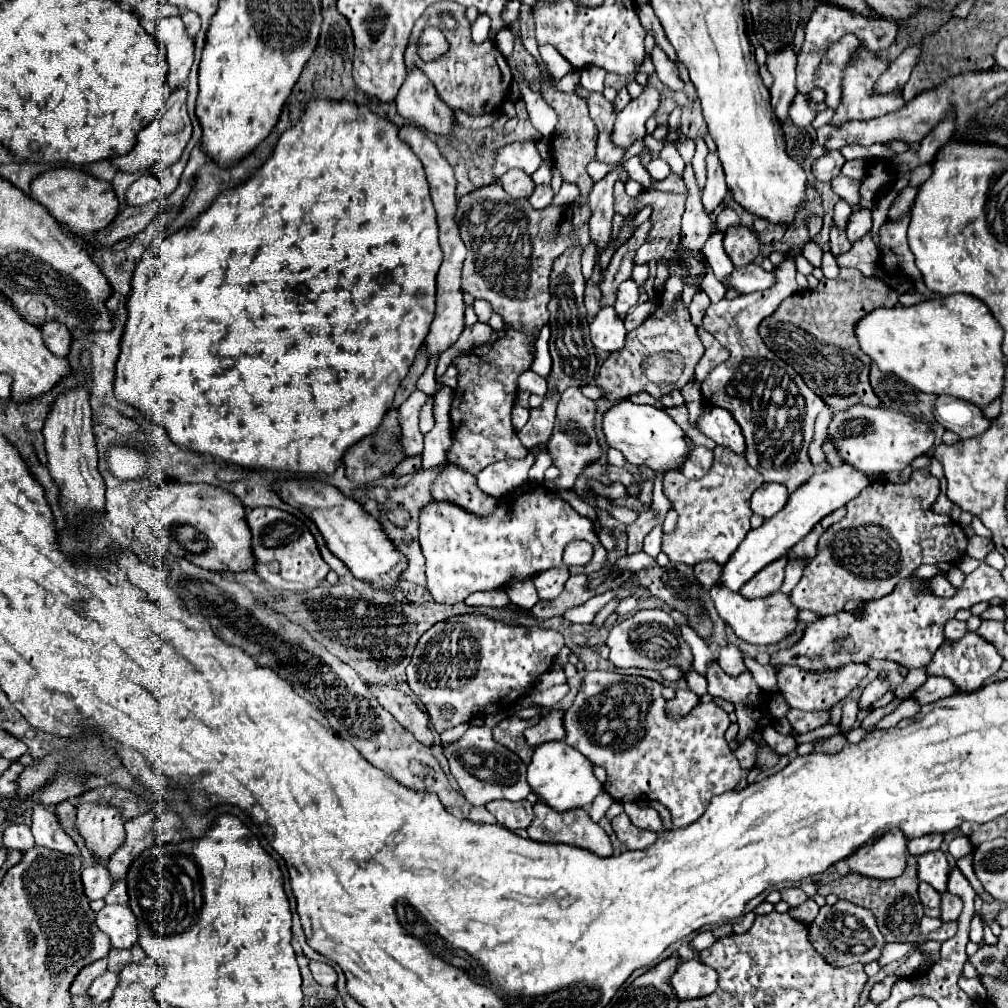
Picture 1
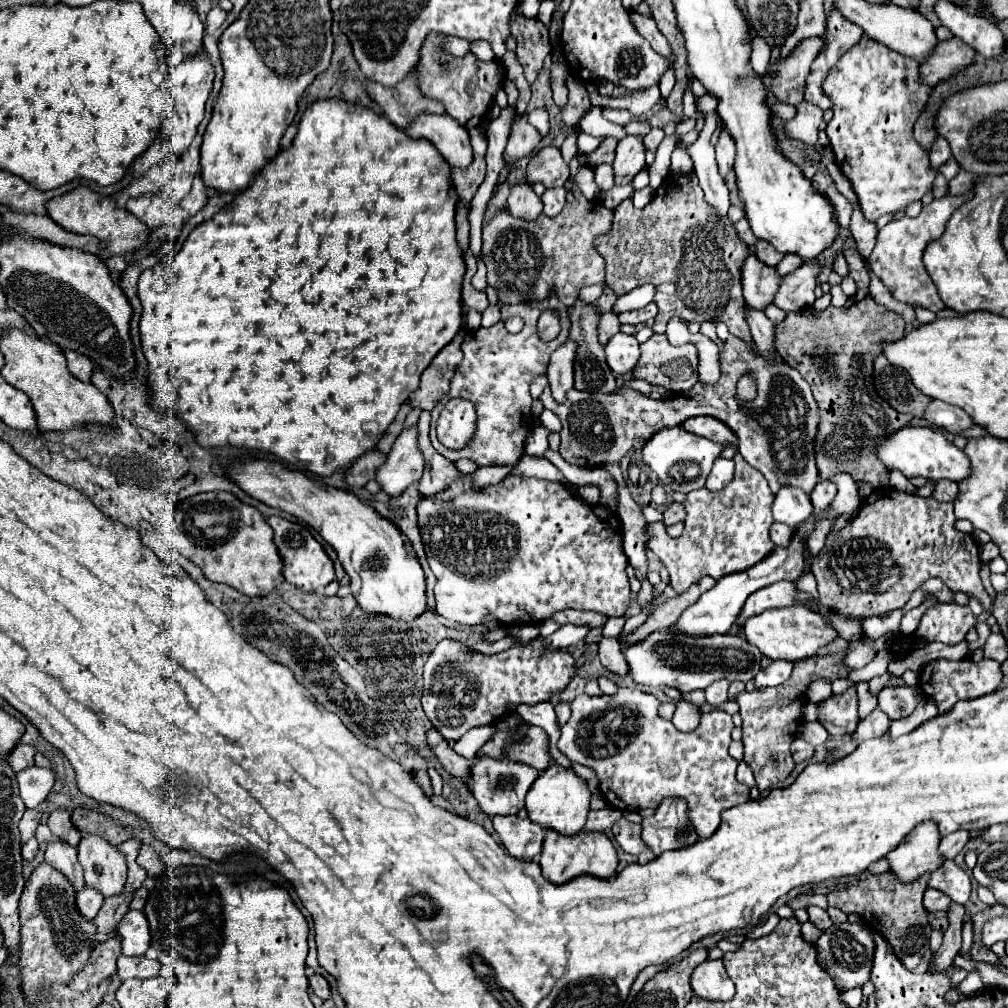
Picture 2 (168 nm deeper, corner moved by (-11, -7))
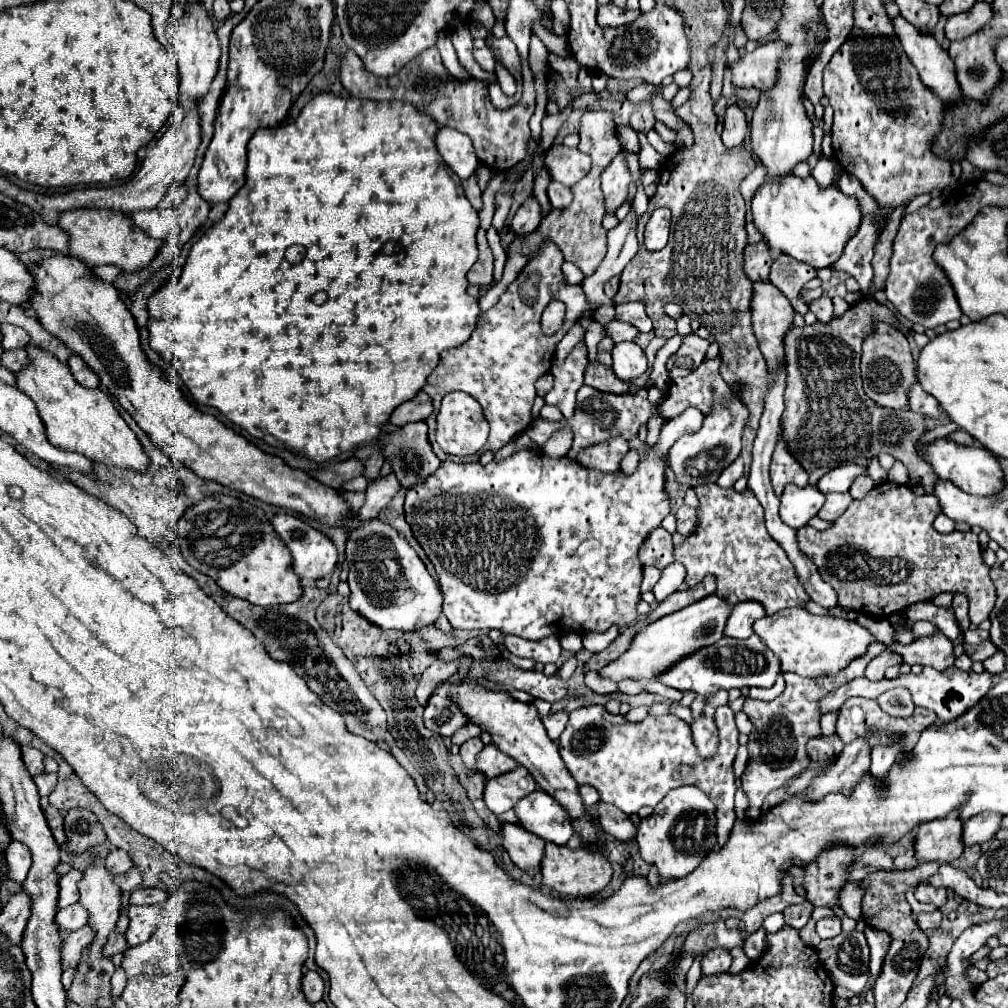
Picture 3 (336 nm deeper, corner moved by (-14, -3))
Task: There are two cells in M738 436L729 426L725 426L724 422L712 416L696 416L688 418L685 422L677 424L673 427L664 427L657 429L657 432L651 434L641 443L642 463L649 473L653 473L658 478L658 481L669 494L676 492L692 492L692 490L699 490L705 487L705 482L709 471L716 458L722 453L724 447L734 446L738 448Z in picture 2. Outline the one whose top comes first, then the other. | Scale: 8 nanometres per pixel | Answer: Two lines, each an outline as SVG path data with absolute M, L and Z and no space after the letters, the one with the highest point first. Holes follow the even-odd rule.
M712 416L688 418L685 422L681 423L681 427L685 428L688 432L717 442L723 445L723 447L734 446L734 448L738 448L738 436L732 432L729 426L725 426L724 422Z
M677 424L673 427L664 427L657 429L657 432L651 434L641 443L642 463L649 473L653 473L658 481L669 494L676 492L692 492L705 487L705 482L709 471L716 458L723 451L723 445L708 440L704 436L698 436L686 431Z

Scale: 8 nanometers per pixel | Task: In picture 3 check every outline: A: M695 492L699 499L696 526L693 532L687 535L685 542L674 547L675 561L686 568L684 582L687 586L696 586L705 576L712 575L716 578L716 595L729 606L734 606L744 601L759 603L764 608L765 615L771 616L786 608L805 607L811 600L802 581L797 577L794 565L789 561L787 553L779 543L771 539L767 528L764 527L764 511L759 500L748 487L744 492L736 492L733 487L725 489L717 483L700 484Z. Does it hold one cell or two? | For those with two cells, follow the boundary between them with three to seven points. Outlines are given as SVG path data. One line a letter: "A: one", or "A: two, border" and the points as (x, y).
A: one

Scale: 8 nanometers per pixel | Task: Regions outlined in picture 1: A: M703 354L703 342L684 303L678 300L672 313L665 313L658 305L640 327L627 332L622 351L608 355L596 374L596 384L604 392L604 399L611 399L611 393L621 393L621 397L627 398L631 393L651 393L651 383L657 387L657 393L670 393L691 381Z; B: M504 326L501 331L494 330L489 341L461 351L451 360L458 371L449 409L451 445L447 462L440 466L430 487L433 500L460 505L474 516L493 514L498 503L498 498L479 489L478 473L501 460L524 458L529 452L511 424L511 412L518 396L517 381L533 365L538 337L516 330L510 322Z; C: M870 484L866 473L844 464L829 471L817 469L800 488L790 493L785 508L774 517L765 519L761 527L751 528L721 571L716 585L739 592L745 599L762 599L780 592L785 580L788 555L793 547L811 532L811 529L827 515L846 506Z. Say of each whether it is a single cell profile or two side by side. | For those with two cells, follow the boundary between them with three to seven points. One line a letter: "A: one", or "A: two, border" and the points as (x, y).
A: one
B: two, border (447, 462), (456, 464), (475, 476)
C: two, border (787, 558), (782, 556), (771, 561), (737, 591)

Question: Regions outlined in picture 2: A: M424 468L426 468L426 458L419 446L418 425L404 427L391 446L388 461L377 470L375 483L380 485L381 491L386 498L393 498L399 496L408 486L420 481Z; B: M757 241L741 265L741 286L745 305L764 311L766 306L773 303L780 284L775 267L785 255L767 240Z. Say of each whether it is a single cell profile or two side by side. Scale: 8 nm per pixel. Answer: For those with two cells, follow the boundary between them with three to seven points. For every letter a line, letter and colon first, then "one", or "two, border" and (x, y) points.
A: one
B: two, border (751, 248), (762, 261), (774, 267)

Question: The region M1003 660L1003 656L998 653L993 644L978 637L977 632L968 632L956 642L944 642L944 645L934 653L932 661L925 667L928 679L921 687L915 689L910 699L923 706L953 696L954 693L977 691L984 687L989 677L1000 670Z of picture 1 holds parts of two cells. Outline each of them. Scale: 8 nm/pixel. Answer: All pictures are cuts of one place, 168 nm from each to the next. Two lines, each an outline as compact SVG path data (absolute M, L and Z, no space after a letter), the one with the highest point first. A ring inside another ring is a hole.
M968 632L961 640L944 642L937 649L932 661L926 665L927 678L931 676L945 677L953 682L958 692L973 692L984 687L987 679L1000 670L1003 656L998 653L992 643L978 637L977 632Z
M931 676L926 679L925 683L912 693L910 699L913 699L923 706L934 703L944 697L953 696L958 693L958 689L953 685L950 679L945 677Z

